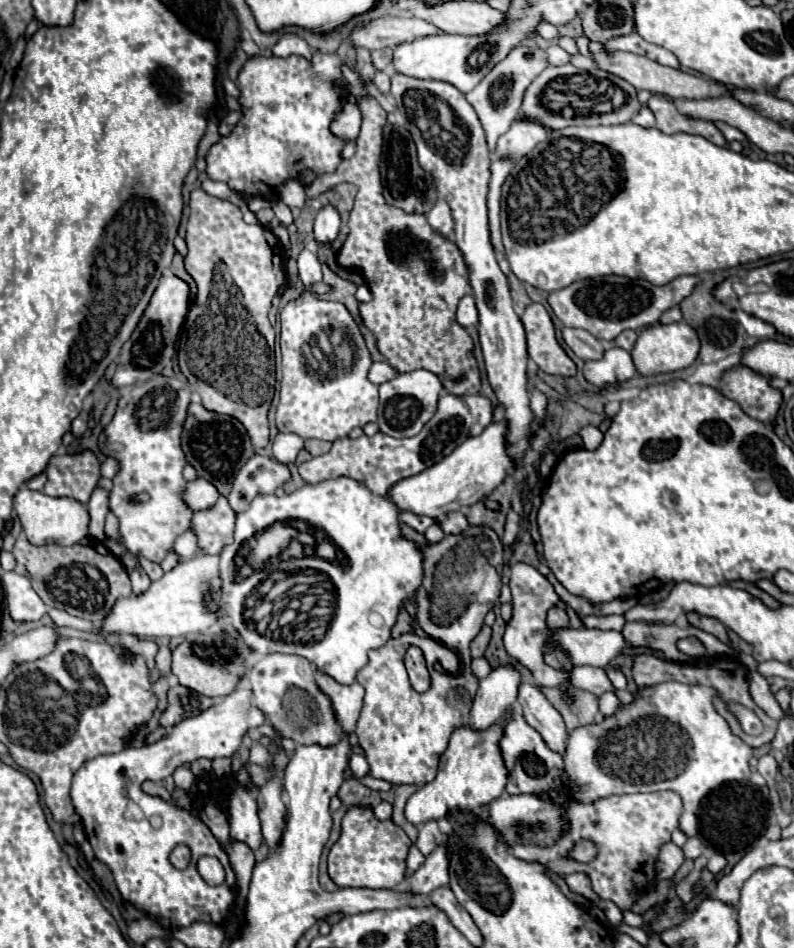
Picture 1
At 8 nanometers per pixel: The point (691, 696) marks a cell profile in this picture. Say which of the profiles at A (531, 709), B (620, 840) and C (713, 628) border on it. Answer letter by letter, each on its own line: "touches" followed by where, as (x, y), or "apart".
A: touches (566, 744)
B: touches (632, 792)
C: apart

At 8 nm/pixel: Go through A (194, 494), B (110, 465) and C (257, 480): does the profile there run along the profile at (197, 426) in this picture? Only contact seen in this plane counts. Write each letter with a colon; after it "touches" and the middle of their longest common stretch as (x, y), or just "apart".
A: touches (210, 483)
B: apart
C: touches (237, 472)

